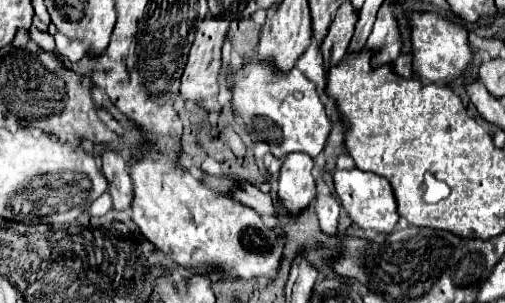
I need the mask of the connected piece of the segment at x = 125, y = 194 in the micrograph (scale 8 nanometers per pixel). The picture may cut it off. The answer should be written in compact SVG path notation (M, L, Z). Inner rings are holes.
M105 150L103 154L103 176L109 182L107 192L111 194L113 208L119 212L129 212L133 196L131 174L125 168L125 160L113 150Z

